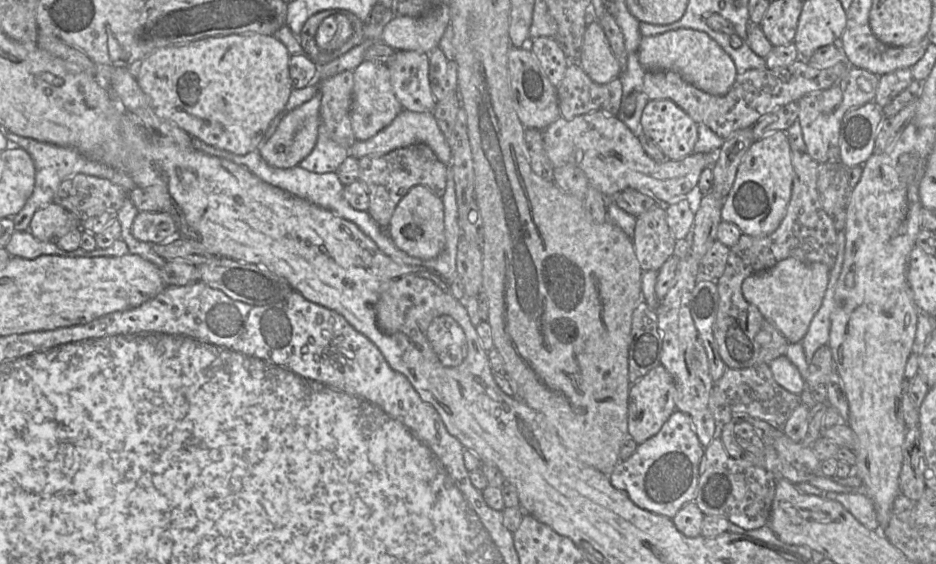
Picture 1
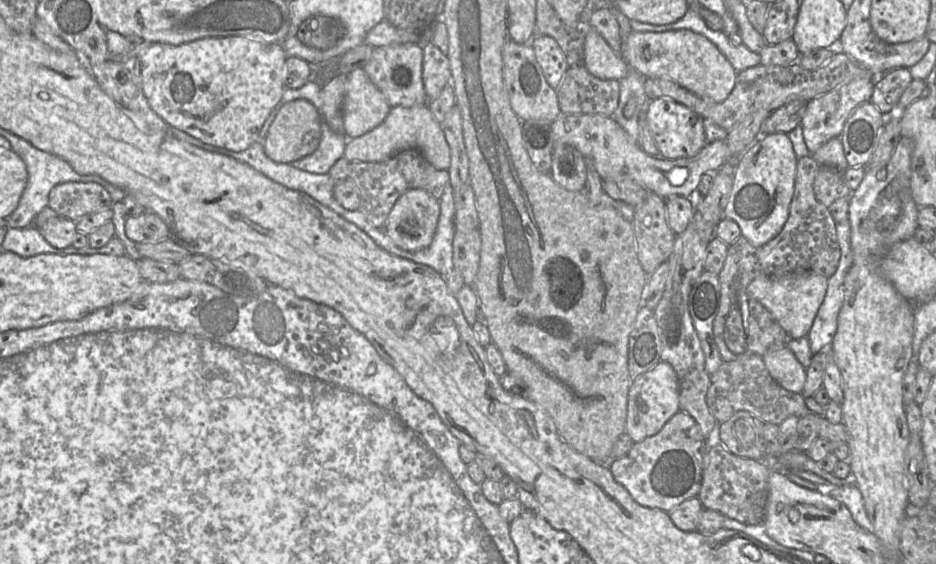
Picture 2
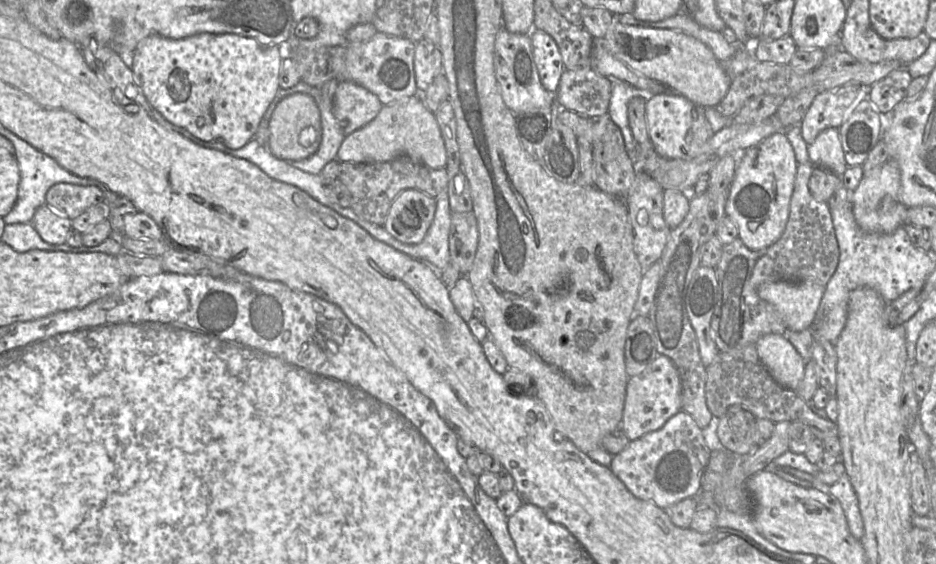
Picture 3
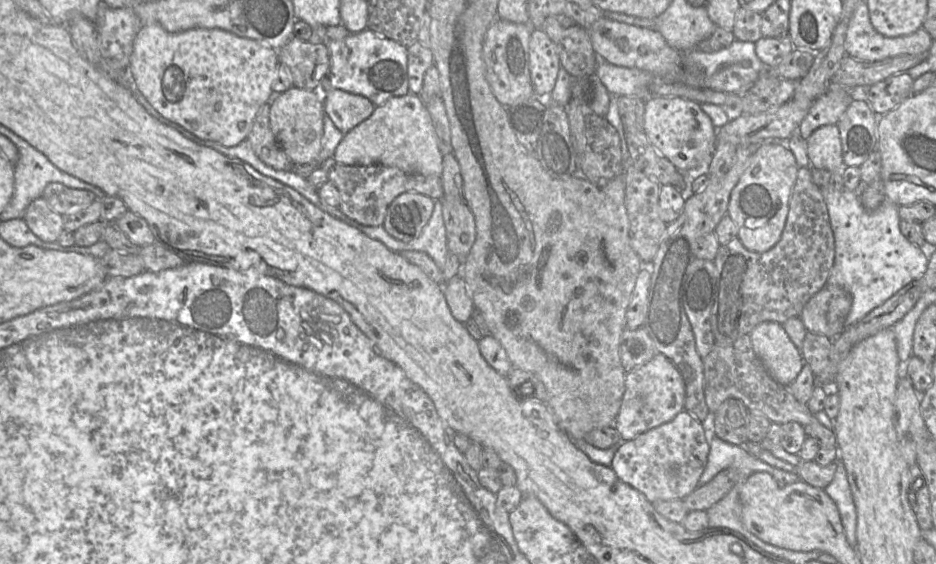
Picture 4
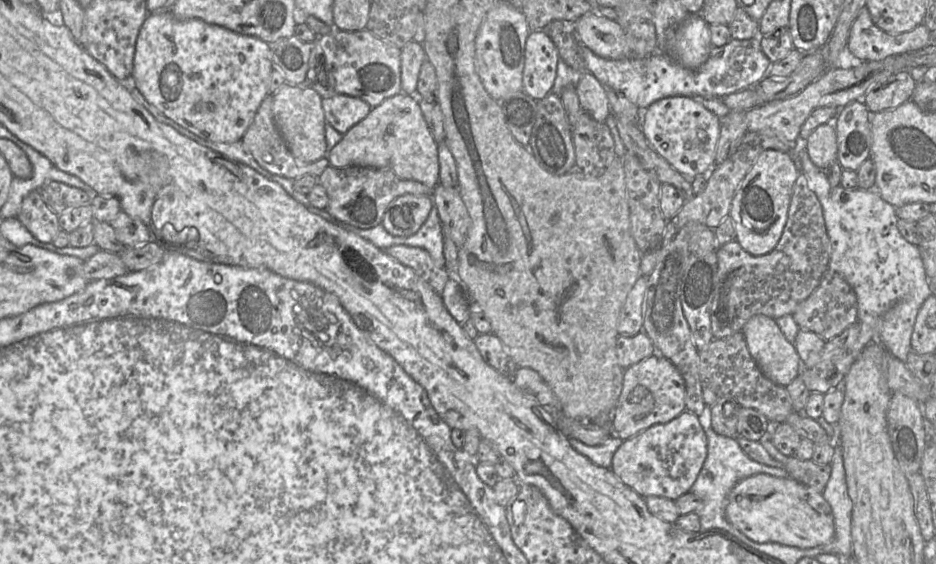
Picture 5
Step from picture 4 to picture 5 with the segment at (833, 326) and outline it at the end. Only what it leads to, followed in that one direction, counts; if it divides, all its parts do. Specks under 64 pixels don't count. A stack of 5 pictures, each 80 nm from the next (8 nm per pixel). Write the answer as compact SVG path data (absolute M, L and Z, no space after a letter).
M828 268L819 285L797 306L792 316L800 329L815 332L828 341L858 321L857 311L857 296L852 287L839 273Z

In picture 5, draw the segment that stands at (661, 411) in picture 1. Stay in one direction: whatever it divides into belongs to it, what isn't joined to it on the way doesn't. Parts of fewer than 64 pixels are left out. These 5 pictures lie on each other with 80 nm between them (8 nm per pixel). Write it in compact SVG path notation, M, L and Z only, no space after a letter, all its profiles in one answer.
M652 355L624 371L623 387L612 414L612 435L627 440L645 429L670 422L685 408L685 381L665 357Z

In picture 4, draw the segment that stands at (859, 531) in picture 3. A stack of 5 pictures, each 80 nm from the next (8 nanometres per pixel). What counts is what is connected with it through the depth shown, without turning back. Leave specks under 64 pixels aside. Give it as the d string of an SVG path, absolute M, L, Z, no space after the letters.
M840 458L836 461L837 468L832 482L824 489L824 491L836 503L840 513L842 525L848 543L853 547L857 547L857 511L854 503L852 491L848 481L845 466Z

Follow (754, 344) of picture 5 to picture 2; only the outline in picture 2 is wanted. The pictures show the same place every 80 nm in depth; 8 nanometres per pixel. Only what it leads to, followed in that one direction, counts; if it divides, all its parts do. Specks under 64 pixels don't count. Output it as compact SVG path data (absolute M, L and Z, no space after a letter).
M787 346L768 350L762 358L769 373L780 386L793 393L803 391L807 369Z

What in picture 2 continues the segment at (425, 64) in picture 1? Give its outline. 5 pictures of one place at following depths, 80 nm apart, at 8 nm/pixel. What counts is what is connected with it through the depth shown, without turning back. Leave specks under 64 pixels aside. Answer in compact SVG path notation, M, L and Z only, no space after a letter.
M403 43L373 47L369 59L362 66L368 78L384 94L391 107L427 105L429 100L422 81L422 45Z

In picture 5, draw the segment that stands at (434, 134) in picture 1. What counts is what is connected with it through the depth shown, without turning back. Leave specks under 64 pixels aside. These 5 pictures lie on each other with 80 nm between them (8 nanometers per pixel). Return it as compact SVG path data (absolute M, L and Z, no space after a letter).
M399 93L372 108L368 115L351 127L327 154L330 166L361 166L392 170L399 178L415 180L434 189L439 183L438 148L419 106L417 95Z

